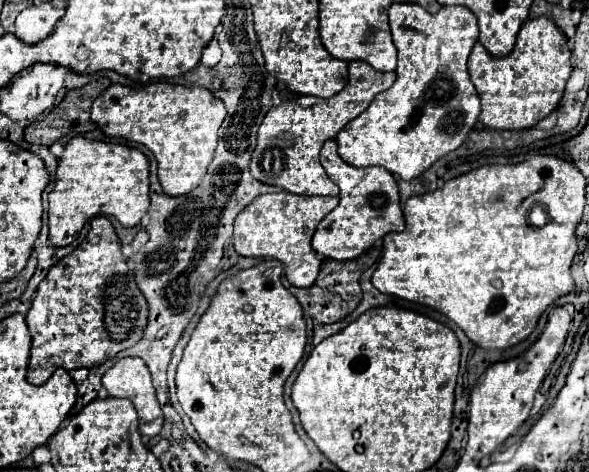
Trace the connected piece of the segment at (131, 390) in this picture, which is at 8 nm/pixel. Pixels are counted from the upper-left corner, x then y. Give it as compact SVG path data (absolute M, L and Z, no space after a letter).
M140 357L120 359L104 373L102 385L112 397L126 397L134 403L138 413L138 429L142 435L154 437L160 433L164 415L154 395L150 371Z

